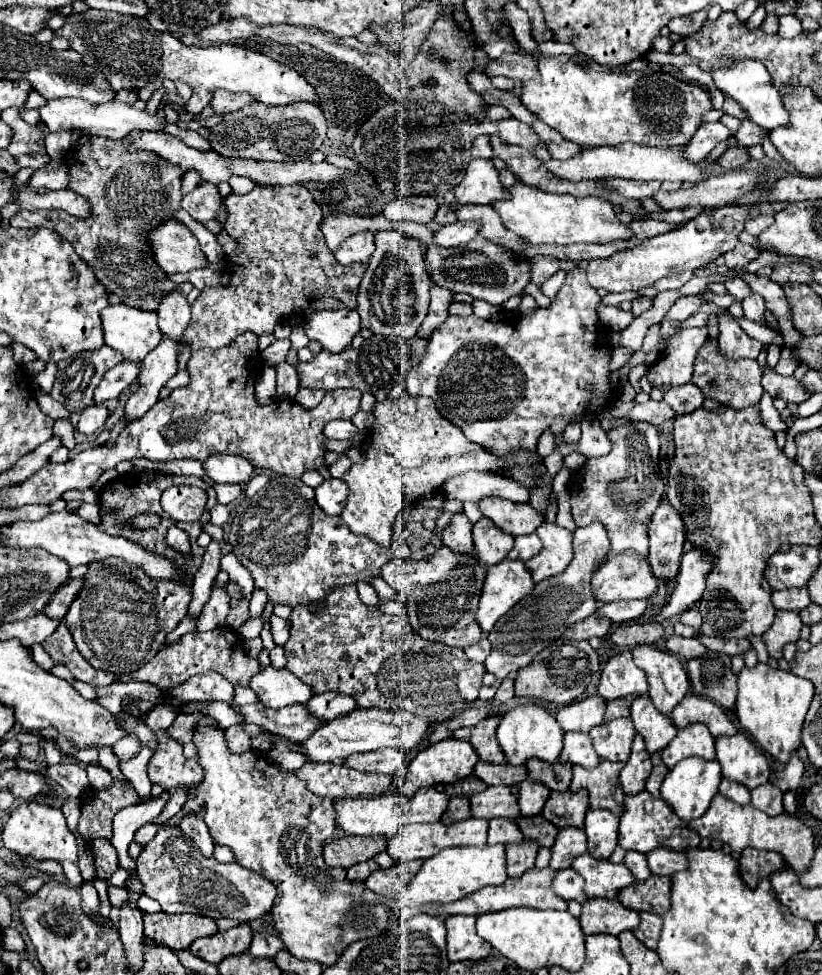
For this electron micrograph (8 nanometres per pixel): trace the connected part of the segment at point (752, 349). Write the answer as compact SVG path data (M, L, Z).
M725 312L723 316L719 316L719 344L723 354L727 354L727 358L757 358L763 344L751 336L747 336L741 326L737 324L737 320Z

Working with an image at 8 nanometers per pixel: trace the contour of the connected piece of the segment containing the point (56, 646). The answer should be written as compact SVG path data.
M63 622L59 624L59 630L55 630L55 634L51 634L43 642L43 648L53 658L53 662L67 666L73 672L73 676L85 684L109 686L109 684L117 682L117 676L107 674L103 670L95 670L93 666L87 666L85 658L79 654L79 650L75 650L71 632L67 630L67 626Z

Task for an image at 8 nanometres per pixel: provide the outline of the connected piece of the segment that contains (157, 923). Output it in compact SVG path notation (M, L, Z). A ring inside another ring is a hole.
M143 914L145 936L171 950L185 950L193 940L213 936L215 920L197 914Z

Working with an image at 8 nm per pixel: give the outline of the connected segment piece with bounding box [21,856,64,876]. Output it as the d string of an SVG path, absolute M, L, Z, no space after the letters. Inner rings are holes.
M31 856L21 857L21 860L26 866L32 867L36 870L57 876L64 875L60 862L54 860L37 861L34 858L31 858Z

